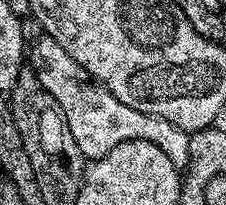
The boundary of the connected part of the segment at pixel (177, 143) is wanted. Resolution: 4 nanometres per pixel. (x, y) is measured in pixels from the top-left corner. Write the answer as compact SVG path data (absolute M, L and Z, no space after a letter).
M43 37L30 42L29 68L35 72L41 87L53 99L57 99L57 107L65 115L65 123L73 135L73 143L83 152L84 158L94 159L104 157L117 143L126 141L151 141L155 145L167 150L169 159L177 167L186 166L189 159L189 139L191 134L181 127L169 123L160 117L154 117L148 113L137 111L133 107L125 107L117 95L113 95L103 85L100 85L94 77L89 76L85 67L57 43L55 37Z

